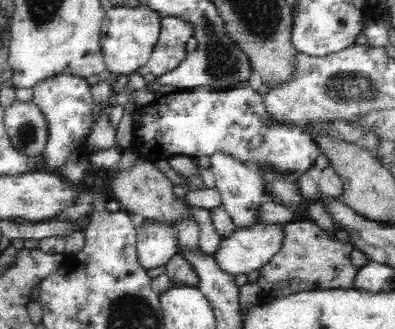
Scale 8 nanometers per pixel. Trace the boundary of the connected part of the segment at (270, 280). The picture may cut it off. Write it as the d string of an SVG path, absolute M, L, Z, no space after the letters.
M312 219L289 222L283 226L283 240L280 251L271 257L268 264L259 269L257 284L261 288L259 297L271 302L297 292L311 290L353 289L357 268L349 258L351 245L329 237Z

